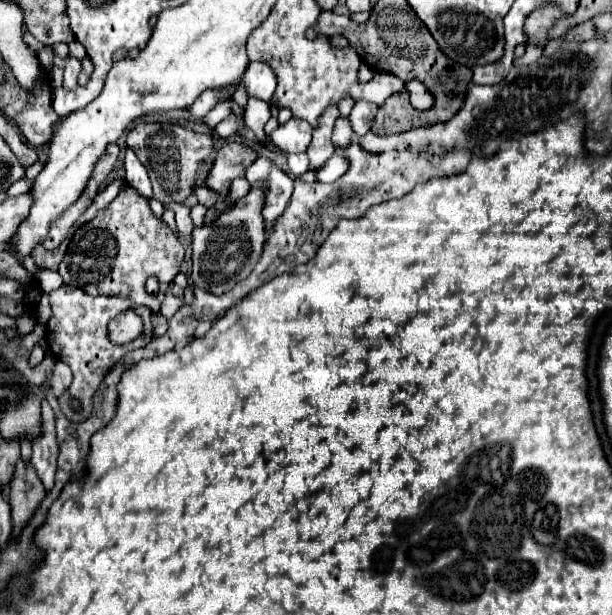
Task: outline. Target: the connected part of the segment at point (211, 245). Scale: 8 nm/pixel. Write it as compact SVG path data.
M257 182L251 192L237 200L227 214L221 214L211 226L199 226L191 232L193 238L193 272L191 282L211 294L229 292L237 282L245 280L255 268L263 252L263 202L267 196L267 184Z

